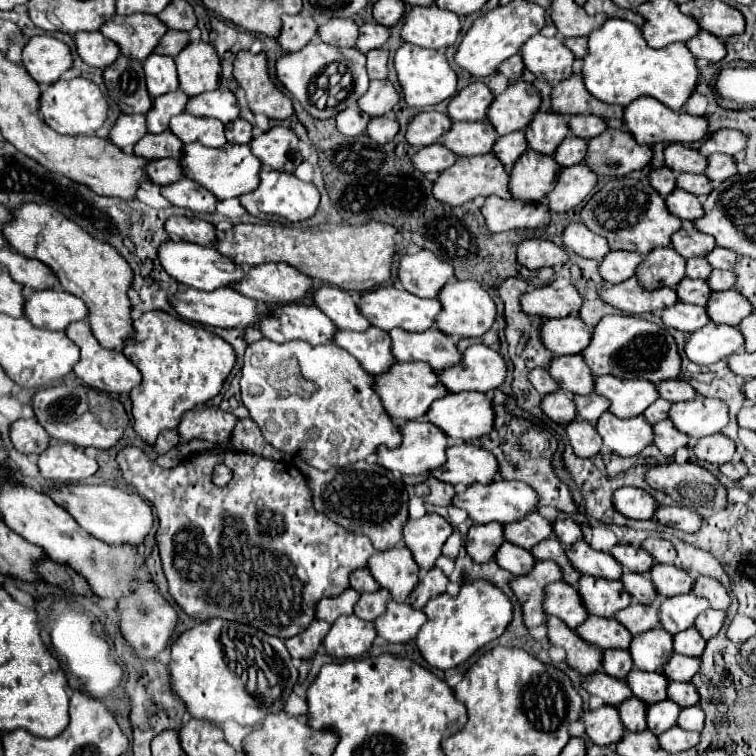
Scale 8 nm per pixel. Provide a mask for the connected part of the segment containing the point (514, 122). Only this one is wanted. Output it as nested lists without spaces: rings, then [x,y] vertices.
[[[518,80],[510,84],[500,96],[494,98],[488,120],[496,126],[498,136],[510,132],[524,132],[528,124],[534,120],[534,114],[540,110],[542,96],[532,82]]]

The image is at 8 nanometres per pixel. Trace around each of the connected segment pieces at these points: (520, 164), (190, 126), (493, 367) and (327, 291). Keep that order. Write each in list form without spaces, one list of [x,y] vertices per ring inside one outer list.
[[[526,150],[510,172],[510,192],[512,198],[540,202],[558,178],[560,166],[552,156]]]
[[[182,112],[170,120],[170,130],[184,142],[200,142],[204,146],[220,148],[228,140],[224,136],[224,124],[216,118],[198,118],[188,112]]]
[[[474,344],[464,352],[464,360],[450,370],[442,370],[440,378],[450,392],[490,392],[496,390],[506,380],[506,360],[500,352]]]
[[[322,286],[314,294],[314,304],[330,316],[330,320],[340,330],[354,330],[364,332],[370,328],[370,322],[362,316],[358,304],[352,300],[352,296],[336,286]]]

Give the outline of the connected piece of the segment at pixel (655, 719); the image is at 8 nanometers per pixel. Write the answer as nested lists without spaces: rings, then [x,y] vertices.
[[[662,700],[662,702],[654,702],[654,706],[648,706],[648,728],[658,736],[666,730],[670,730],[672,726],[676,726],[678,716],[682,712],[682,706],[678,706],[672,700]]]

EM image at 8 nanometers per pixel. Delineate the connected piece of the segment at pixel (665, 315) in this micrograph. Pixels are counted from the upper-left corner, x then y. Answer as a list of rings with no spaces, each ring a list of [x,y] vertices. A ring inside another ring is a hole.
[[[676,302],[674,306],[670,306],[662,312],[662,320],[670,328],[676,328],[682,332],[694,332],[694,330],[700,330],[702,326],[706,326],[710,322],[710,316],[704,306]]]

